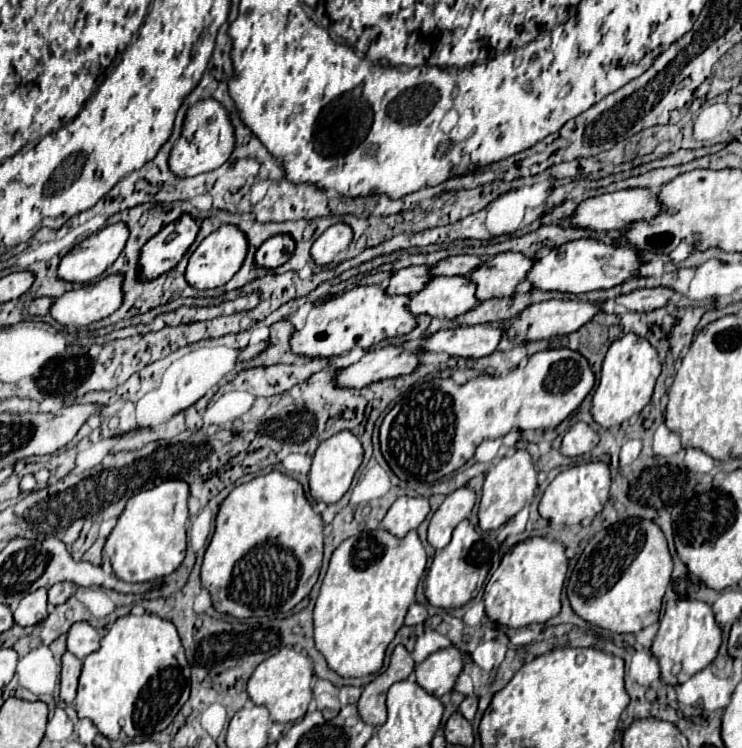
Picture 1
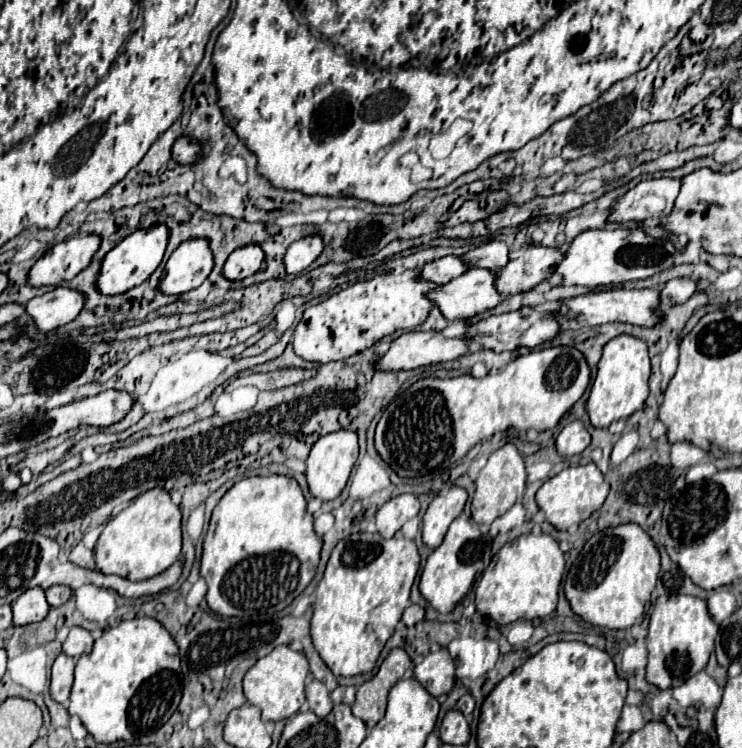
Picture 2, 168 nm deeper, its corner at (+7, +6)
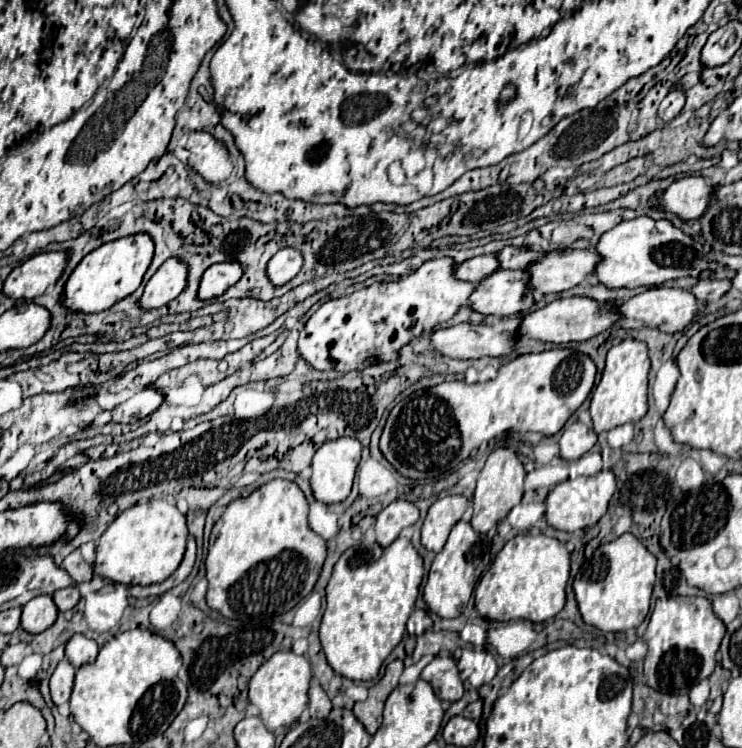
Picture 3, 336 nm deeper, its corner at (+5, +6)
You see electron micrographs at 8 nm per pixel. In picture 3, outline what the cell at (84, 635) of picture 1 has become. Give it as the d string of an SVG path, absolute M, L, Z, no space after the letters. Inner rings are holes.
M74 634L66 644L66 658L70 660L70 664L74 664L74 668L94 662L96 656L98 656L96 640L86 638L84 634Z

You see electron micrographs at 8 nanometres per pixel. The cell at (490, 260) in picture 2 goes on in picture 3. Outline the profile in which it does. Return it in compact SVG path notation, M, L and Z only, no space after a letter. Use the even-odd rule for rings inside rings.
M506 246L498 254L502 268L510 268L510 270L526 270L526 268L530 268L530 264L538 262L542 256L544 256L544 252L532 252L528 248L520 250L514 246Z

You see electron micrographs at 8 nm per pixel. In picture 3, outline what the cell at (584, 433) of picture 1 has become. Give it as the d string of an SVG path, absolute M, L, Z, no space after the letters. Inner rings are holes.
M574 422L570 424L560 438L560 456L564 460L578 460L582 454L586 454L596 444L596 434L592 428Z

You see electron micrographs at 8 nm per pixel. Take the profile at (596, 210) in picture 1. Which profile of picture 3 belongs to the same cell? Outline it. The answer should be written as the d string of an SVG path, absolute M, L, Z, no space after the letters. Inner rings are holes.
M686 176L676 180L670 188L662 192L662 208L674 212L684 220L698 220L706 212L714 186L710 186L702 176Z

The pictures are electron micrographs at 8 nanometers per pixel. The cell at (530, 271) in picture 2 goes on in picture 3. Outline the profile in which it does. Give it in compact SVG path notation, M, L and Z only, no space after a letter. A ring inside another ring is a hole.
M554 250L548 252L540 262L530 266L530 286L538 294L548 294L548 292L562 292L570 290L584 280L594 276L594 268L598 266L598 256L596 250Z

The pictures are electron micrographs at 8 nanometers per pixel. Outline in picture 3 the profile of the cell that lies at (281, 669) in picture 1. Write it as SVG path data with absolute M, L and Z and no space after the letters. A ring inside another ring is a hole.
M276 652L266 664L258 668L258 672L252 676L248 684L248 699L250 708L247 709L245 718L258 716L266 724L270 732L282 726L292 726L298 722L300 714L308 706L308 684L310 684L312 672L310 662L306 656L298 656L294 652Z

